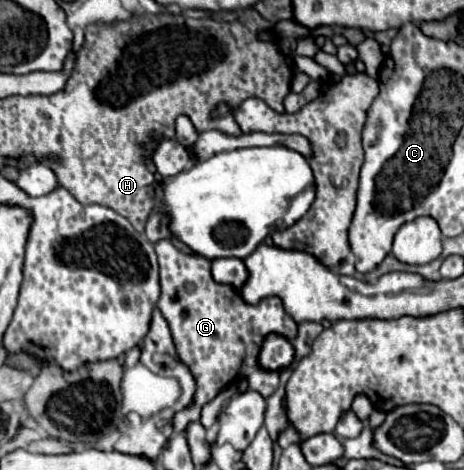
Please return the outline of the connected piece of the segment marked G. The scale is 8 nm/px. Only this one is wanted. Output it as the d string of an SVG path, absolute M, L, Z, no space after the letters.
M169 239L155 243L155 253L161 283L157 307L171 329L177 359L189 367L197 385L193 403L173 415L173 429L181 431L189 421L199 421L201 407L237 379L247 379L251 391L269 399L279 385L279 371L259 367L257 357L261 353L261 345L271 333L289 341L297 337L297 323L283 311L281 301L277 301L277 297L269 297L259 305L247 305L235 287L213 281L209 259L201 255L185 255Z

